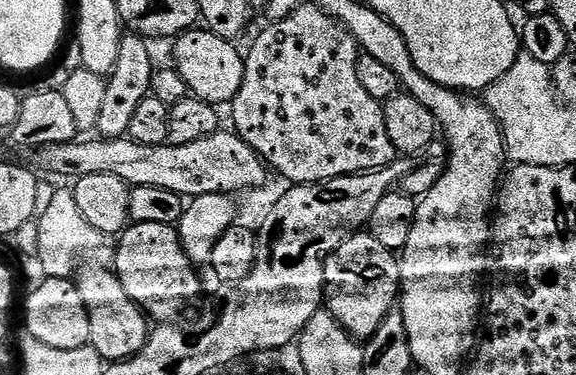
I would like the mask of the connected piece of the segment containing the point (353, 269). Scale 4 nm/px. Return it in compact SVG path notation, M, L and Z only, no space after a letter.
M370 231L354 233L341 247L329 255L325 263L325 307L356 339L366 339L381 327L381 319L396 308L401 297L399 279L400 258L382 243L373 239Z

